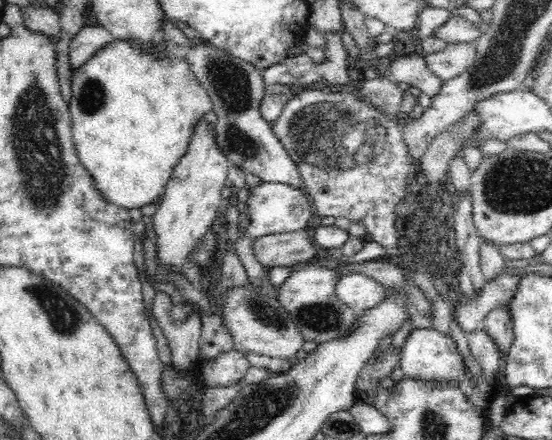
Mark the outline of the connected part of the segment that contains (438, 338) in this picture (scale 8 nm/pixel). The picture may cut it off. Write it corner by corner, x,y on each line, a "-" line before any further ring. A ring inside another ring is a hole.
433,328
409,330
409,336
401,347
400,370
414,380
436,381
440,384
453,383
458,387
460,380
466,381
466,365
458,352
458,344
451,337
437,332

